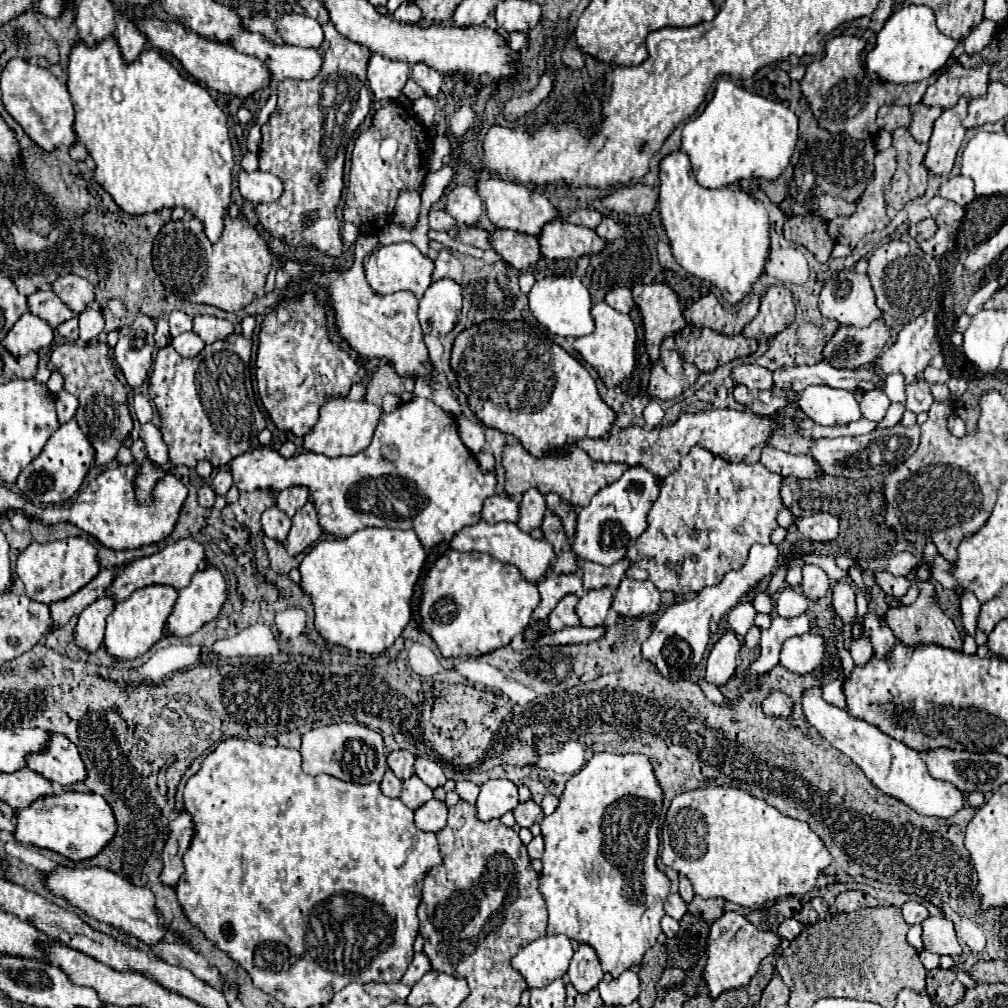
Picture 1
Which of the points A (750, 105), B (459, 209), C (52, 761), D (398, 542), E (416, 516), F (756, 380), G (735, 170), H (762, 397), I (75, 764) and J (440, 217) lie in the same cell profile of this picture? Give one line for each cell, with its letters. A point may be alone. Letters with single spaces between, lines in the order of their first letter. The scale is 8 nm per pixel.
A G
B
C I
D
E
F
H
J

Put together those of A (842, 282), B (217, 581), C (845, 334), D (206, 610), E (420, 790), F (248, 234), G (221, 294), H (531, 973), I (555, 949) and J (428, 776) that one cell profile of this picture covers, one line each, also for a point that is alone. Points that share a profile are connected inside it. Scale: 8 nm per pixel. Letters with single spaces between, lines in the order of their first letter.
A
B D
C
E
F G
H I
J

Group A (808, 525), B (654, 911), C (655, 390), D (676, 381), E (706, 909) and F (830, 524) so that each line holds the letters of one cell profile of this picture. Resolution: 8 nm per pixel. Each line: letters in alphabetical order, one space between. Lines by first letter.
A F
B
C D
E

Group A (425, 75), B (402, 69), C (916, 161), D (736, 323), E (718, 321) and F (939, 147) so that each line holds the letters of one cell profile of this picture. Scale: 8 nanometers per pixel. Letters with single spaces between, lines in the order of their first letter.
A
B
C
D E
F

